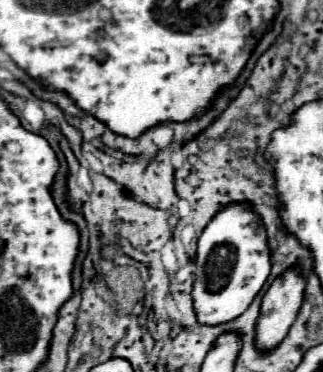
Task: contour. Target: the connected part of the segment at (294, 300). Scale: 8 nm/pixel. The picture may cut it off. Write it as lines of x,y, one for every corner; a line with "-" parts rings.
288,268
264,294
260,318
256,324
256,346
272,350
278,346
294,324
300,304
304,302
304,276
300,268

